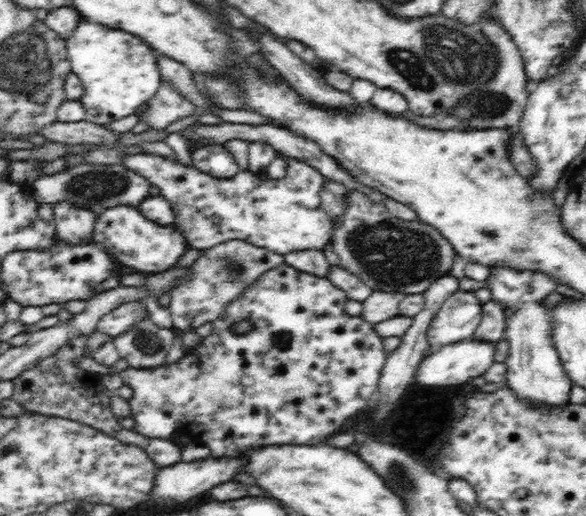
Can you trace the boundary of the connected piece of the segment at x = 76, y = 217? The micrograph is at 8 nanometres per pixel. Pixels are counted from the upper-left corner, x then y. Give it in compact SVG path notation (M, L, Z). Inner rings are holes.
M57 202L52 205L53 226L56 237L65 245L93 242L92 233L97 223L97 215L89 209L83 209L69 202Z

